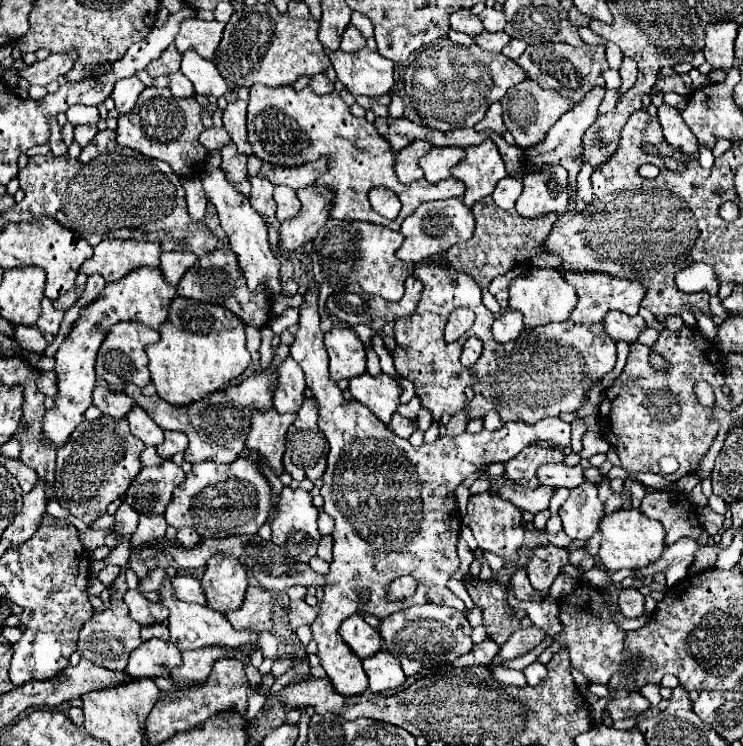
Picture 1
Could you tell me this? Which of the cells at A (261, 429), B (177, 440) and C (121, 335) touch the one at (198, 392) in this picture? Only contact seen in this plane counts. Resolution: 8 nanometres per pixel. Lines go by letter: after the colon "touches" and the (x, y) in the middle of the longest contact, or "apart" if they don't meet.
A: apart
B: apart
C: touches (147, 356)

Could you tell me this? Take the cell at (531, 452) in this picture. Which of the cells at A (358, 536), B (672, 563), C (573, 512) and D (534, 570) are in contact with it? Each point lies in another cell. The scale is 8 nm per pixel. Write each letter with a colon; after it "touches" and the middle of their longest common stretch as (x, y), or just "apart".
A: touches (519, 452)
B: apart
C: apart
D: apart

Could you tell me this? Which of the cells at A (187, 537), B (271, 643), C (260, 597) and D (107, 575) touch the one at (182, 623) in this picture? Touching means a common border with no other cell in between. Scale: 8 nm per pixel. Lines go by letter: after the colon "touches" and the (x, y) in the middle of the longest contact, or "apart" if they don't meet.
A: apart
B: touches (258, 640)
C: touches (237, 628)
D: apart

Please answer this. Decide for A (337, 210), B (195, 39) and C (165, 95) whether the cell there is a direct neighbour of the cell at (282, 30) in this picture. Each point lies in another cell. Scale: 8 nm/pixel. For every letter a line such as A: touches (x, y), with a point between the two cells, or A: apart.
A: touches (269, 86)
B: touches (219, 42)
C: apart

